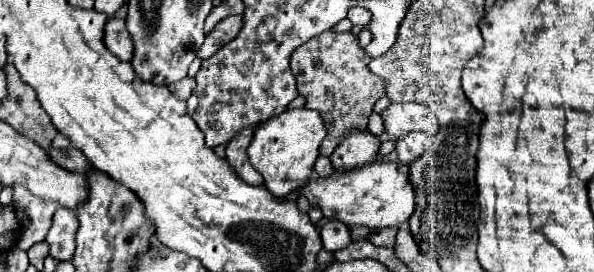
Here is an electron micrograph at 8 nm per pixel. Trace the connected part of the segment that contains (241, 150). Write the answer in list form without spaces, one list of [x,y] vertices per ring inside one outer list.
[[[253,127],[243,129],[235,139],[231,139],[231,141],[227,143],[227,149],[225,149],[225,153],[227,153],[225,159],[227,159],[227,163],[233,167],[233,171],[235,171],[243,181],[247,181],[247,183],[253,185],[253,187],[263,187],[265,181],[261,179],[261,173],[257,173],[257,171],[253,169],[253,165],[251,165],[249,159],[247,159],[247,153],[245,153],[251,137],[253,137]]]

